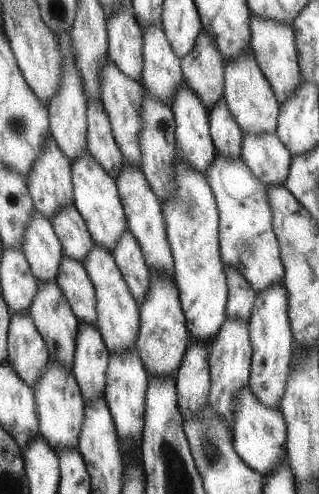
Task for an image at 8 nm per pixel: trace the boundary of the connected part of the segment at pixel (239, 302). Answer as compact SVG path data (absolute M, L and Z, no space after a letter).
M222 266L227 287L225 316L249 322L253 310L254 292L249 282L235 266Z

